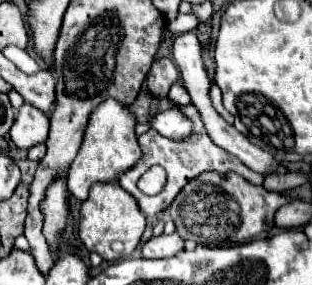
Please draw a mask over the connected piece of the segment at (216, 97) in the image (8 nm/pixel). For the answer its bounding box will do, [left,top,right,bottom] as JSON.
[210,84,234,124]

